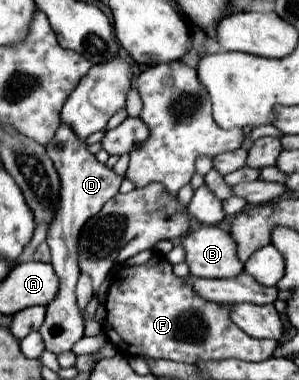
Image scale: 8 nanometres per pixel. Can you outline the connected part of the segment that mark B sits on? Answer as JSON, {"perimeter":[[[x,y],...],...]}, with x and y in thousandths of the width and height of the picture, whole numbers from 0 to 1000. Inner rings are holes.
{"perimeter":[[[669,597],[609,629],[635,724],[689,734],[769,734],[816,713],[816,692],[789,676],[776,618],[736,597]]]}

